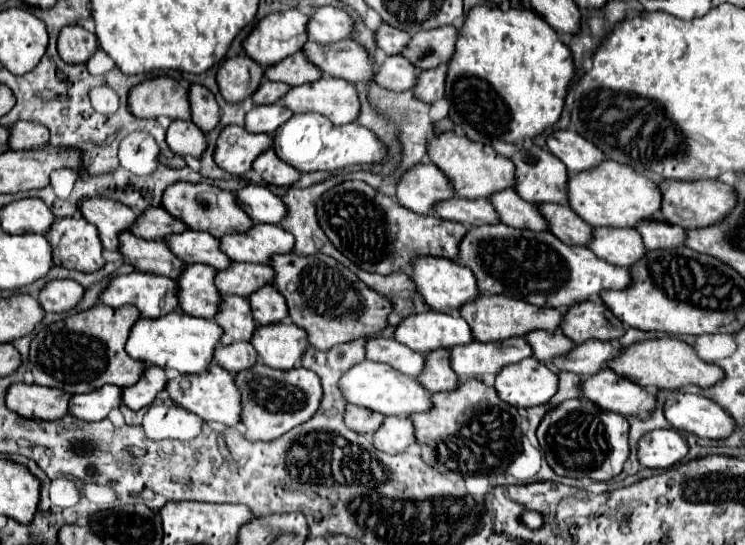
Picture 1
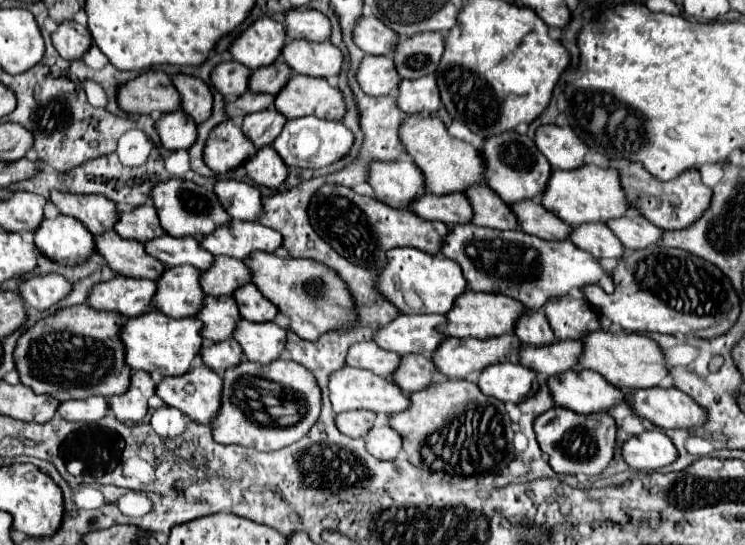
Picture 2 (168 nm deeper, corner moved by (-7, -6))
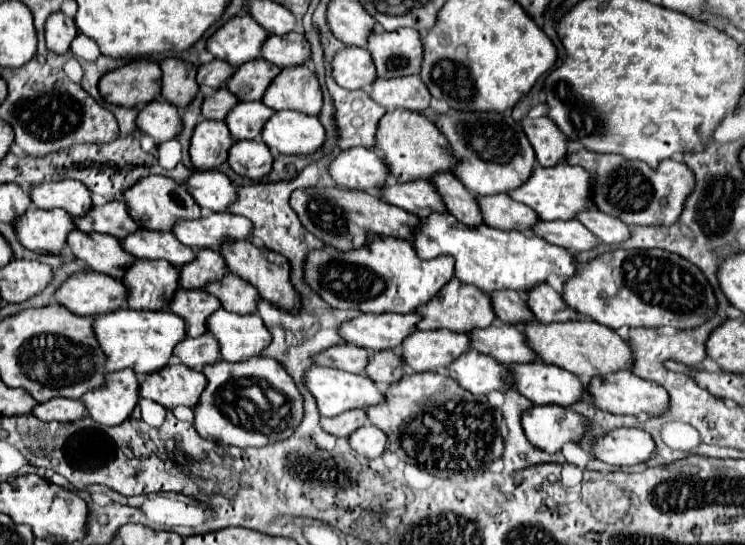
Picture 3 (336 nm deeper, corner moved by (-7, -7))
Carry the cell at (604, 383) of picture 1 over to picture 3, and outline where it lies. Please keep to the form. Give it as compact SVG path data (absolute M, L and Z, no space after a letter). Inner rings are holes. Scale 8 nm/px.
M533 362L509 368L513 368L515 388L533 404L573 406L589 396L587 384L579 376L553 364Z

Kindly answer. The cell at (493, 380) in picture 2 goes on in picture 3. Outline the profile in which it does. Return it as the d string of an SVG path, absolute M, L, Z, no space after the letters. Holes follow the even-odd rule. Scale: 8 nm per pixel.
M465 352L465 356L459 356L451 366L449 374L453 380L457 380L465 390L471 394L489 394L495 390L507 392L509 386L505 386L503 376L511 376L511 370L491 356L479 354L479 352Z

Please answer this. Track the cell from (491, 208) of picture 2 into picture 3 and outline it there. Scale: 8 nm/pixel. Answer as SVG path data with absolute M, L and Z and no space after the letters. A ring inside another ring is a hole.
M445 172L445 176L437 176L433 184L441 188L441 196L445 196L445 206L449 208L449 214L453 214L459 222L473 228L485 224L483 212L477 204L477 196L469 192L453 172Z

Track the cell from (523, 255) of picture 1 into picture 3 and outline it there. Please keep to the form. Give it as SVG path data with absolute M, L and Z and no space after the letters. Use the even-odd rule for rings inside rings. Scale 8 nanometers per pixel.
M451 214L425 218L423 226L413 238L413 248L417 248L421 258L437 258L443 254L453 256L457 278L463 284L473 284L487 294L497 290L529 292L531 288L547 282L549 274L553 272L565 280L577 274L577 260L565 248L549 244L535 234L525 238L523 232L505 232L487 224L481 224L481 228L467 228Z

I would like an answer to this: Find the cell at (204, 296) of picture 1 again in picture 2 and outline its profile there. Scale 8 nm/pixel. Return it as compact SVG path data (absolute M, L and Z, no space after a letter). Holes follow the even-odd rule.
M167 267L165 275L157 279L153 307L175 319L195 317L203 307L203 297L205 293L199 287L199 271L195 267Z

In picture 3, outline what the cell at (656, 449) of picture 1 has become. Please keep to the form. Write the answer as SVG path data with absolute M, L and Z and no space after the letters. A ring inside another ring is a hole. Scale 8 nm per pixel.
M617 428L595 440L593 446L595 458L613 466L637 466L647 462L655 452L653 436L639 428Z

